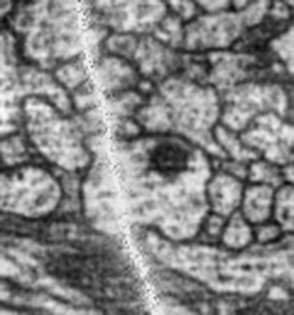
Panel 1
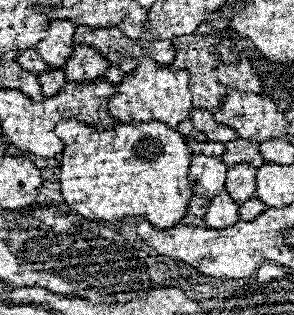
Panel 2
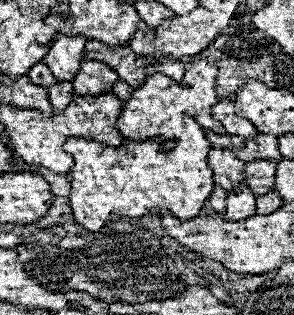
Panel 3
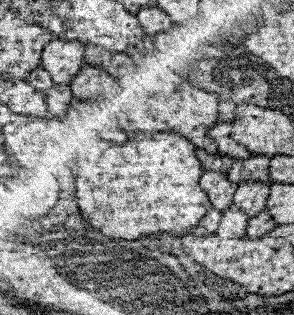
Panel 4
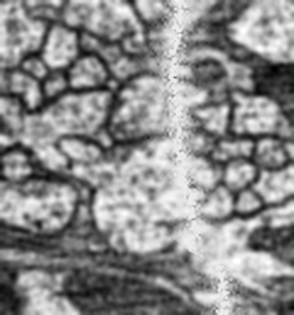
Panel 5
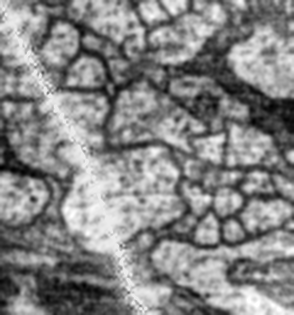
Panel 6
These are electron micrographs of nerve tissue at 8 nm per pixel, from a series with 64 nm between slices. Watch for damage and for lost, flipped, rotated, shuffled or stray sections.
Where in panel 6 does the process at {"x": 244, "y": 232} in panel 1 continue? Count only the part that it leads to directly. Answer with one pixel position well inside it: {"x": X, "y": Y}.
{"x": 208, "y": 233}

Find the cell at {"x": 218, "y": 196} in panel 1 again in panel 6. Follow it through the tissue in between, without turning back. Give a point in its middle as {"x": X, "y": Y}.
{"x": 199, "y": 200}

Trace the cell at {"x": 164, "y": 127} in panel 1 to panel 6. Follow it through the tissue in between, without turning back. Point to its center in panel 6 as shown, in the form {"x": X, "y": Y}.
{"x": 141, "y": 115}

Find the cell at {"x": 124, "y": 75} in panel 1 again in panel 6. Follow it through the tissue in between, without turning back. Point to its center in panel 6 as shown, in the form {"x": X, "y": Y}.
{"x": 88, "y": 72}

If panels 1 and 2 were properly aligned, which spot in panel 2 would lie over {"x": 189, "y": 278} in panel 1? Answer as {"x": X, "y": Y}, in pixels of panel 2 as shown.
{"x": 182, "y": 266}

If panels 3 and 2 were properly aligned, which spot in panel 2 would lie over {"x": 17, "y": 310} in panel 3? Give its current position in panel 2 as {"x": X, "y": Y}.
{"x": 8, "y": 292}

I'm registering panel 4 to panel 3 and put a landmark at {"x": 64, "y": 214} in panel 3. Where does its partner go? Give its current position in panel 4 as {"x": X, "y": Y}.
{"x": 71, "y": 212}

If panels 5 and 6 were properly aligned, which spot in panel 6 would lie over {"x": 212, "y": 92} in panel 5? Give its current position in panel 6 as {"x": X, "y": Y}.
{"x": 211, "y": 123}

